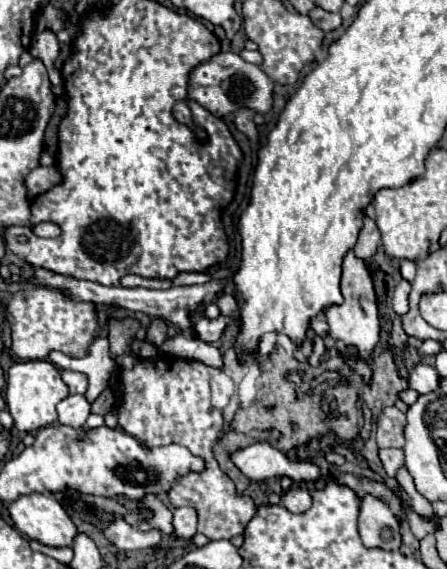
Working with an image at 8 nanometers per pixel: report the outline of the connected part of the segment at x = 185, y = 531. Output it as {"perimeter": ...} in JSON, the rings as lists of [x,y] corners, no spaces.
{"perimeter":[[[179,507],[173,513],[173,527],[177,537],[189,539],[197,533],[197,513],[193,507]]]}

